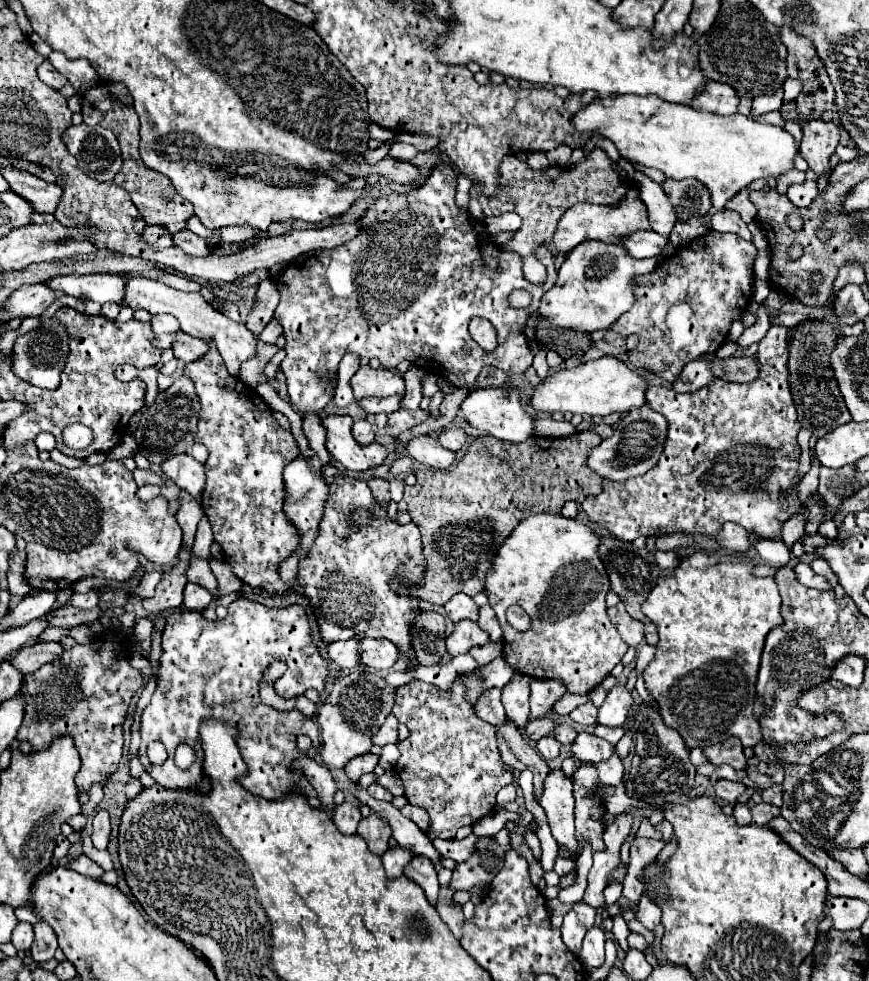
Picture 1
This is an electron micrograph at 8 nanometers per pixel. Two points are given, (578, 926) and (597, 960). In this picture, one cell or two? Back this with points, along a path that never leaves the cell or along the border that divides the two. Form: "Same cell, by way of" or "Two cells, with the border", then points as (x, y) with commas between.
Two cells, with the border (578, 955), (580, 954), (588, 929), (592, 929), (598, 923)

